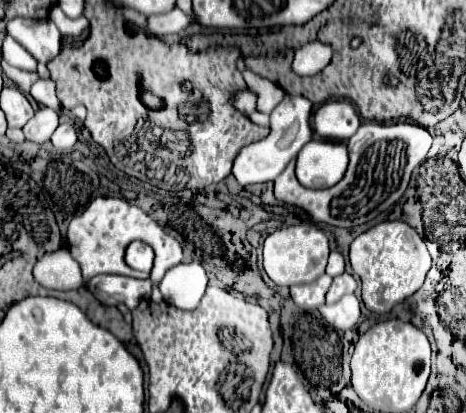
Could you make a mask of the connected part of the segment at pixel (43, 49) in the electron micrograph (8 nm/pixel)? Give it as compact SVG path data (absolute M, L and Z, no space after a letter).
M13 18L7 24L7 34L13 36L39 64L51 62L61 52L61 32L51 20Z

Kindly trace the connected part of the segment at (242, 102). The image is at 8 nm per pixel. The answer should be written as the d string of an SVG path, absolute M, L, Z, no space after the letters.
M243 88L243 90L237 90L231 98L231 104L235 106L235 110L239 110L241 114L245 116L251 116L255 112L255 106L257 106L257 94L251 90L251 88Z

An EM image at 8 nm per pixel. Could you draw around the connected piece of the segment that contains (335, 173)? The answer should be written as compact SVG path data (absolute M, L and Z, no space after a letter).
M313 138L297 156L297 180L315 190L335 186L347 170L349 156L343 142L329 142Z

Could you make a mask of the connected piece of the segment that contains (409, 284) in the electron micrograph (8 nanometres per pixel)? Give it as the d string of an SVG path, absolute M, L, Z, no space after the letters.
M381 222L351 242L349 262L353 272L361 278L363 302L377 314L387 314L405 298L413 296L425 282L431 268L431 256L423 238L405 222Z

